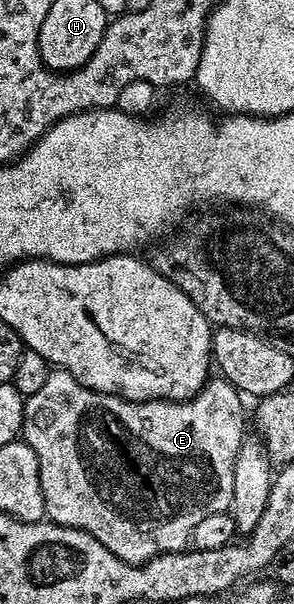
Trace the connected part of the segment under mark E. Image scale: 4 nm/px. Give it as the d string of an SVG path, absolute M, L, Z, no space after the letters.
M60 369L50 370L47 382L44 383L36 393L31 393L25 399L25 408L23 409L23 421L21 422L20 438L30 447L35 449L35 457L39 461L39 485L43 489L43 501L45 502L45 514L52 522L63 525L64 527L74 527L80 531L91 533L91 537L95 537L95 541L102 543L107 549L111 549L111 553L115 553L115 557L119 557L128 563L146 563L148 559L154 559L160 555L173 555L177 551L184 551L190 546L193 538L193 530L195 525L199 525L199 521L203 521L203 517L211 517L211 513L219 513L220 511L229 511L230 503L232 501L232 477L235 469L236 455L240 451L243 440L246 438L245 432L245 407L241 404L243 400L242 392L238 391L232 383L226 381L223 377L213 377L206 382L205 386L197 395L192 395L190 399L152 399L146 403L133 403L130 399L121 399L118 395L104 395L98 391L92 391L89 387L82 385L78 379L71 377L69 371L62 371Z

